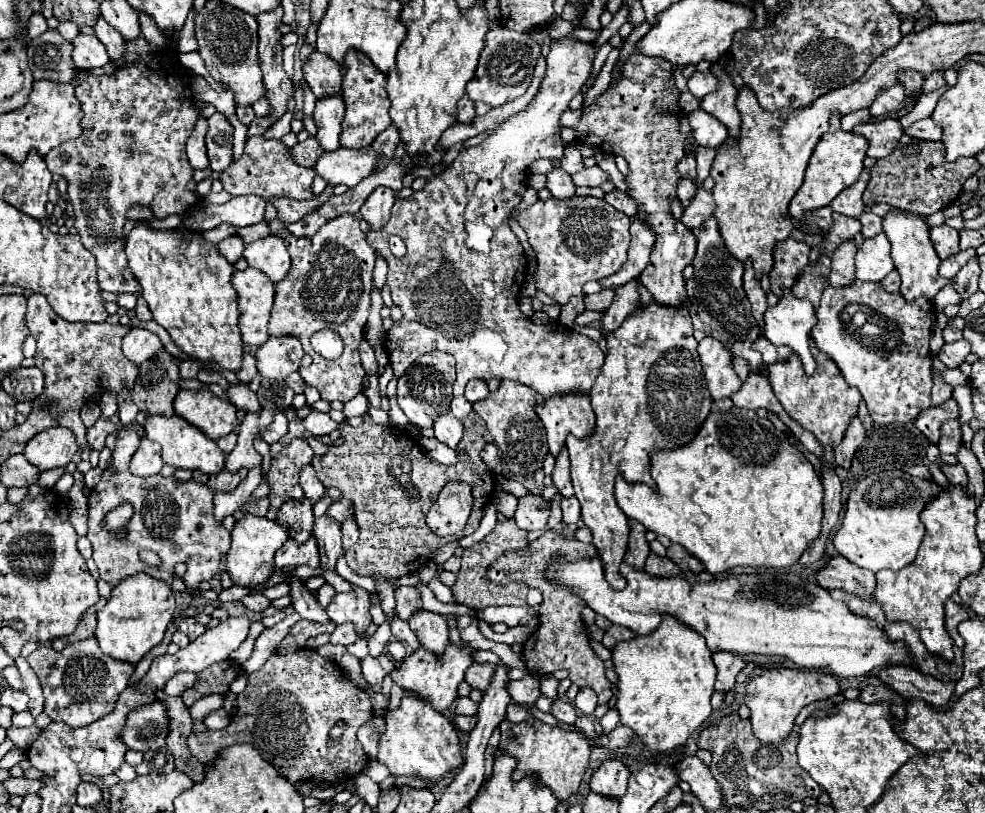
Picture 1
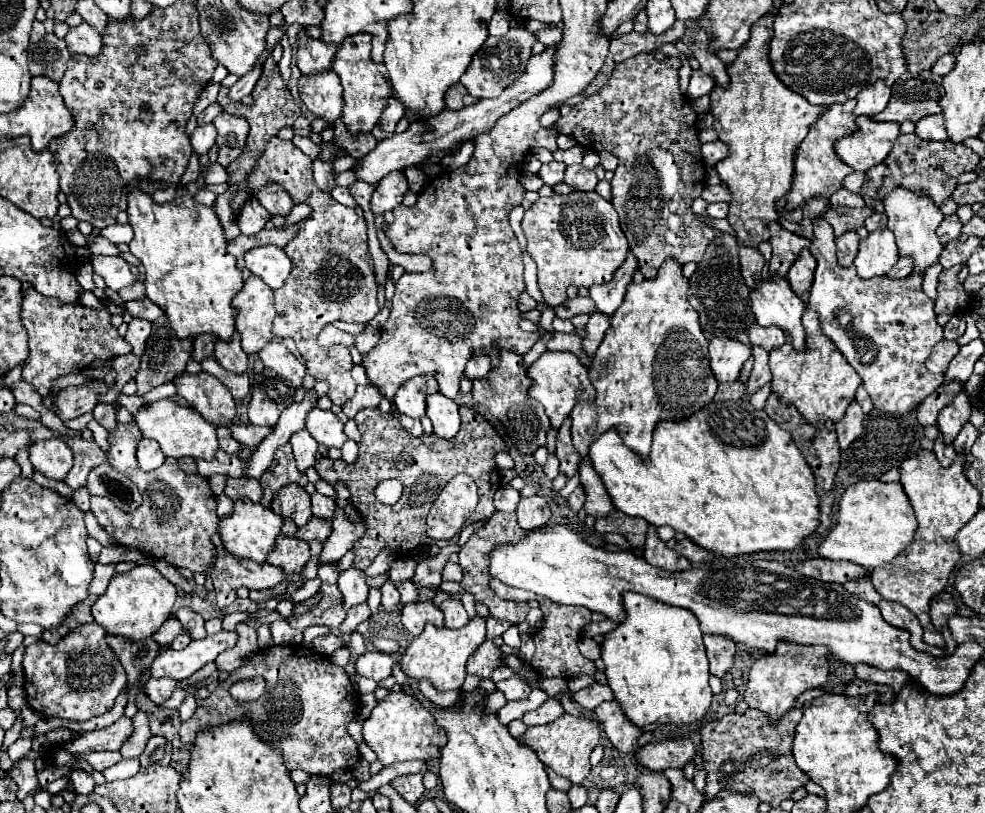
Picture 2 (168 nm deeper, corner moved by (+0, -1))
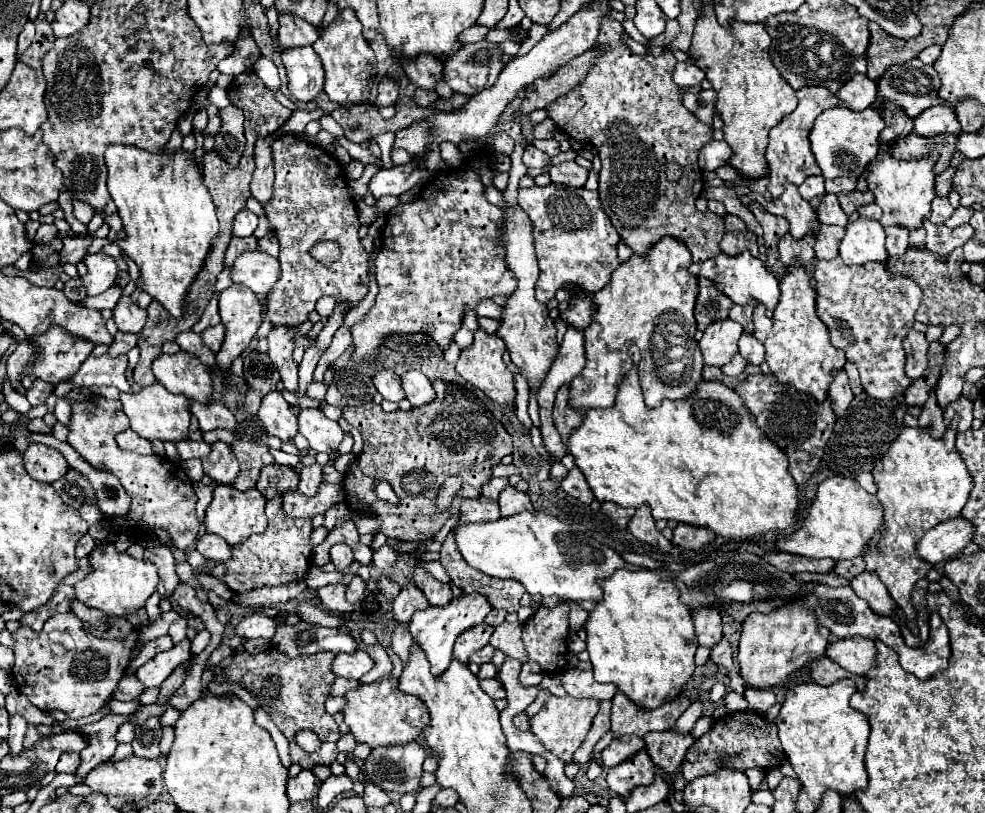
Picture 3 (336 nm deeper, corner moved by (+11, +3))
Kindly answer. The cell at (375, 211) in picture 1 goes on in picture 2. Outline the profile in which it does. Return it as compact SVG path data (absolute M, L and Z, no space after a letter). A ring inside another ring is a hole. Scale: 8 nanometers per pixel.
M390 172L390 176L384 176L382 182L376 184L374 196L372 196L372 212L374 214L384 214L392 208L396 208L398 204L402 204L404 194L408 192L408 182L406 176L402 176L400 172Z

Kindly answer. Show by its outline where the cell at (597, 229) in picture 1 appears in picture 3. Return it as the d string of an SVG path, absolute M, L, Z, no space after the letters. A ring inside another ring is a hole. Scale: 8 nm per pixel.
M561 184L533 186L519 190L519 206L529 216L533 224L535 252L539 260L539 280L537 280L537 300L549 302L555 292L565 284L575 284L583 290L597 292L607 286L611 274L617 270L617 244L619 236L601 208L599 192L587 188L571 188Z

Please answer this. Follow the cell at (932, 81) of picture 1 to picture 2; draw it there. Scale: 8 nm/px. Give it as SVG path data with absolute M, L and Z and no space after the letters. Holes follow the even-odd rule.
M946 54L946 56L940 56L940 58L936 60L936 64L932 66L932 72L940 74L940 76L948 74L948 72L954 68L954 60L956 60L956 56L954 56L954 54Z

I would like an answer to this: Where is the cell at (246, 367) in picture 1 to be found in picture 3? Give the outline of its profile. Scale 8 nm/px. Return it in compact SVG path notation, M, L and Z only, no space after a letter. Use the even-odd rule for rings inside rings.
M217 324L215 328L209 328L209 330L205 330L205 332L201 334L201 338L203 338L203 344L205 344L213 354L217 354L217 352L221 350L221 346L223 346L223 340L225 340L225 326L223 326L223 324Z

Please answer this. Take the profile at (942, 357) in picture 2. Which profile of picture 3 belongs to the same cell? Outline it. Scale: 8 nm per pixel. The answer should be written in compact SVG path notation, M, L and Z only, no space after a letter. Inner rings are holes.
M911 330L907 334L907 340L905 340L905 348L907 348L907 376L911 380L917 380L925 374L927 370L927 350L929 350L929 340L925 338L923 332L917 332L917 330Z

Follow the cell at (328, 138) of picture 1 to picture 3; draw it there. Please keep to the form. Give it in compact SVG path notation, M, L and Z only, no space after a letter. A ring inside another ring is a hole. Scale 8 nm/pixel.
M311 46L283 52L283 66L289 78L289 92L299 102L313 102L323 92L325 72Z

